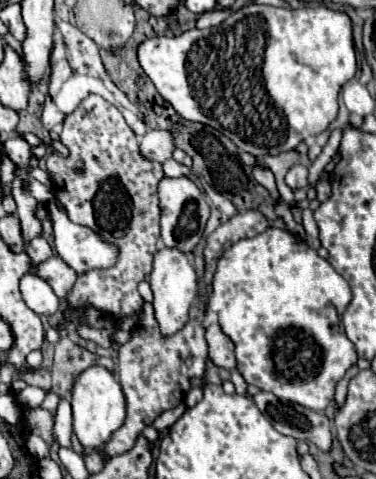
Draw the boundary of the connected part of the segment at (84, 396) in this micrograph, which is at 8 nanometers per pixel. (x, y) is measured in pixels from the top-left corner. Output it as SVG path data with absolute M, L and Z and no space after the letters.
M90 366L76 378L72 386L70 404L72 404L72 416L74 416L74 432L80 444L84 446L84 450L106 444L108 438L124 424L126 398L124 398L122 386L114 378L114 374L104 366Z

